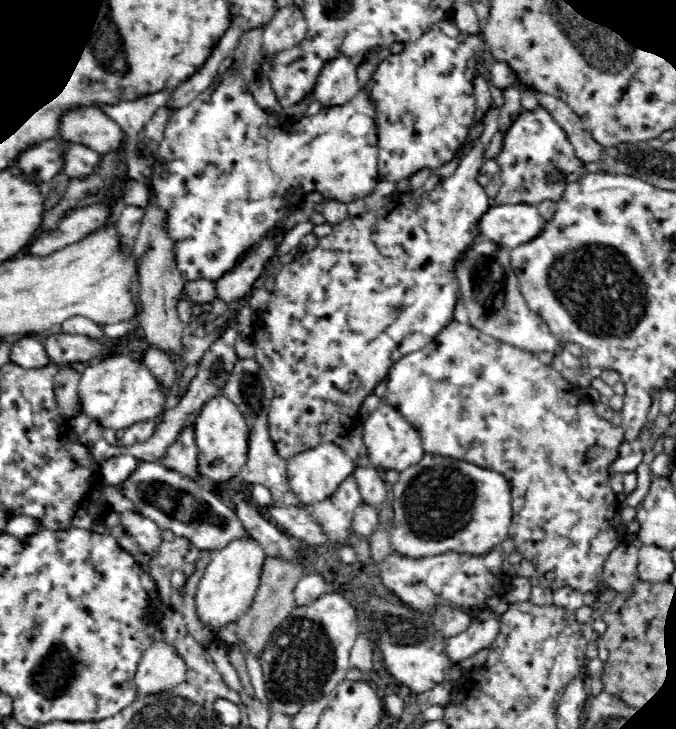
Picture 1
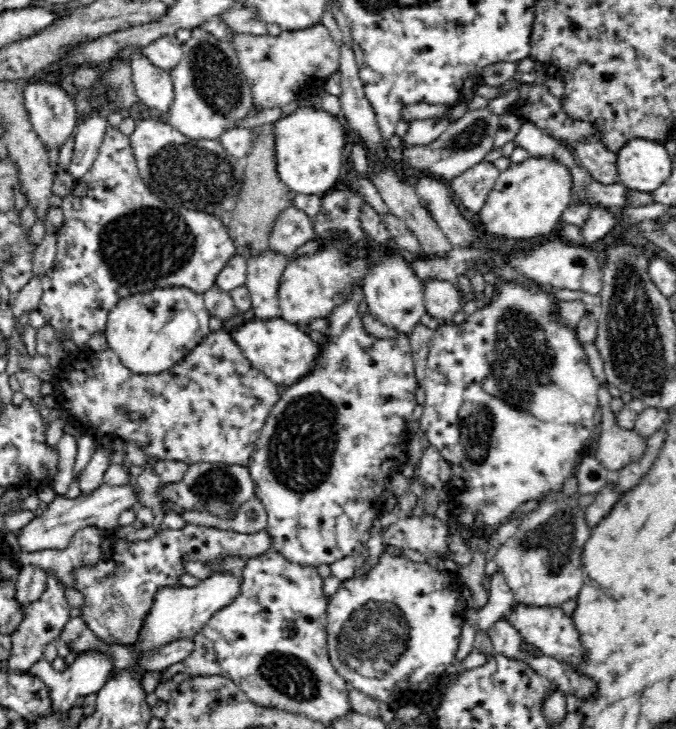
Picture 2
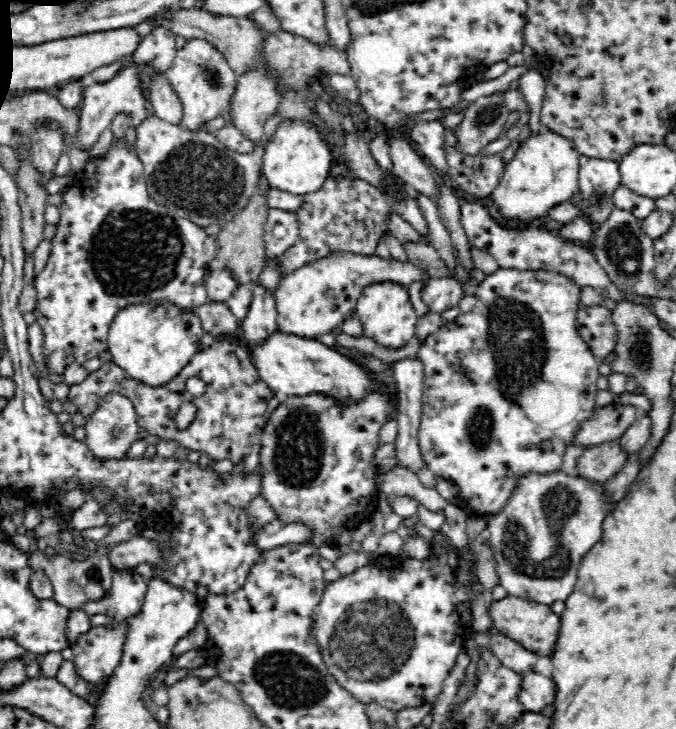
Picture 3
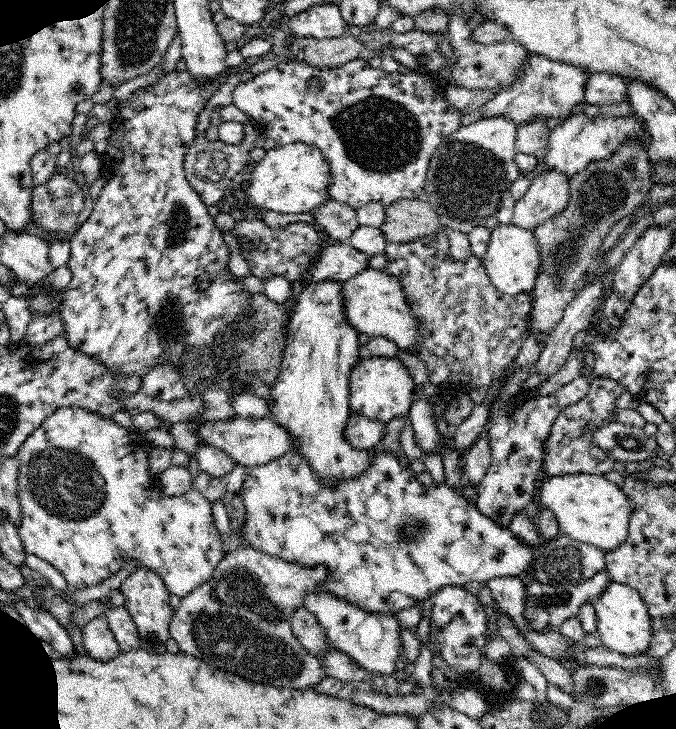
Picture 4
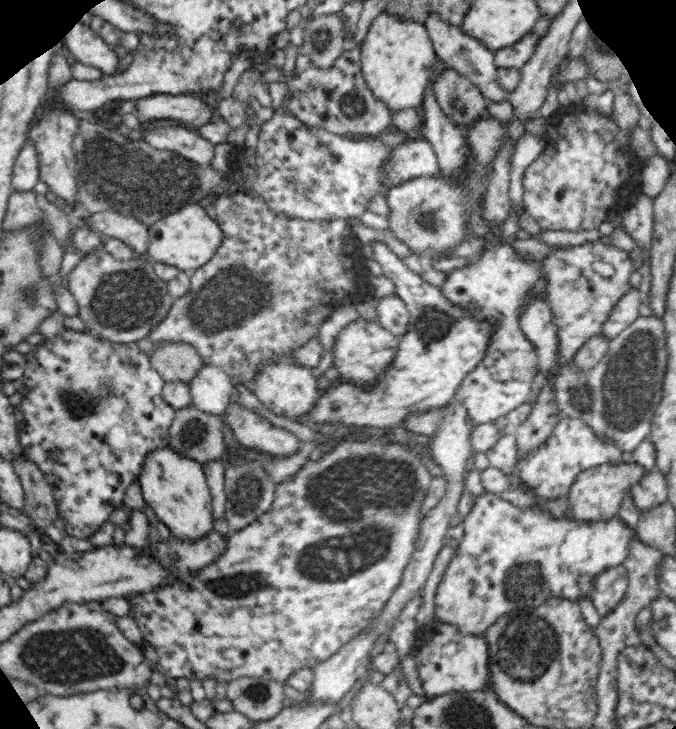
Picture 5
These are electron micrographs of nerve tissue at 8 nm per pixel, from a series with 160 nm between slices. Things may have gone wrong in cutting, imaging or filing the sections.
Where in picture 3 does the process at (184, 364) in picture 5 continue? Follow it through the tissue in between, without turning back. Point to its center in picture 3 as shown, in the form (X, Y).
(243, 249)

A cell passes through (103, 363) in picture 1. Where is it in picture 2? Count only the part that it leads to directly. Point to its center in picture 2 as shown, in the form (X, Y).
(528, 202)

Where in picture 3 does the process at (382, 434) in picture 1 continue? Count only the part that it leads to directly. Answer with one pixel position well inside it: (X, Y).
(293, 365)

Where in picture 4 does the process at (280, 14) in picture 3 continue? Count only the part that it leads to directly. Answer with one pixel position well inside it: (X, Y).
(637, 267)

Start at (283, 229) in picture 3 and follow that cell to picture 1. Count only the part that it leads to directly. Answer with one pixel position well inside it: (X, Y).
(246, 384)

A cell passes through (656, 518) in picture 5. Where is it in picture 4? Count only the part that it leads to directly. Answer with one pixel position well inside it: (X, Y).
(98, 640)

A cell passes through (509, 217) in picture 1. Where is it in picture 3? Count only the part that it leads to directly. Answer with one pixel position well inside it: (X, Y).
(169, 614)

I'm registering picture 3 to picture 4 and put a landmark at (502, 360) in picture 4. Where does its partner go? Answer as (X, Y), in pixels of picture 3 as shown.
(380, 202)

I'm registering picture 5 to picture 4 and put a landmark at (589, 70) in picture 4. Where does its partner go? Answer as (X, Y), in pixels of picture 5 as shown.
(4, 204)

